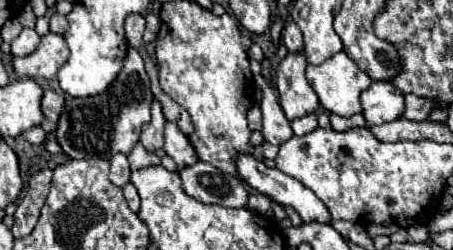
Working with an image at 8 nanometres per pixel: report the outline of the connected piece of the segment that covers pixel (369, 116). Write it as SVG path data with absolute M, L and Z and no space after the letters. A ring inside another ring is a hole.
M373 82L373 86L361 94L361 106L367 126L393 122L403 116L405 96L391 82Z

